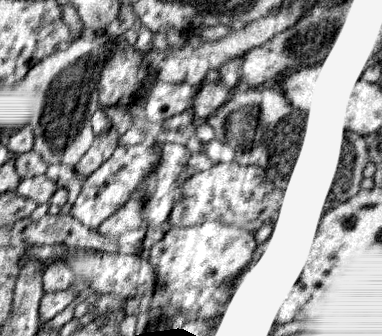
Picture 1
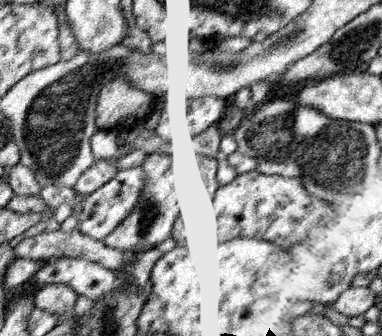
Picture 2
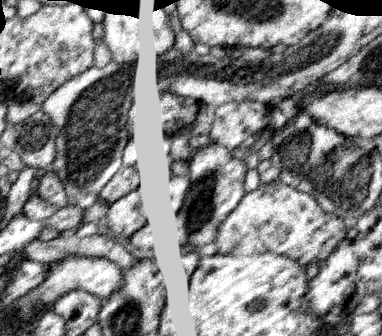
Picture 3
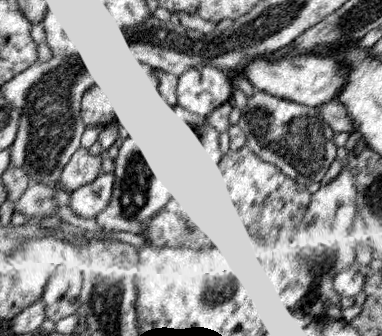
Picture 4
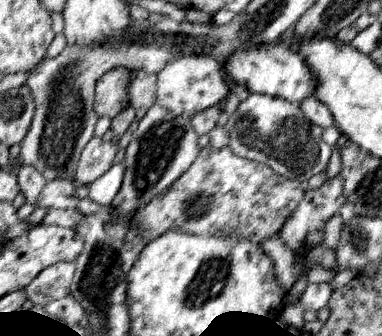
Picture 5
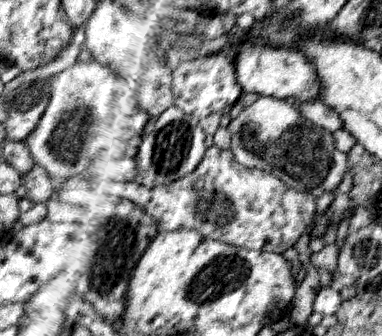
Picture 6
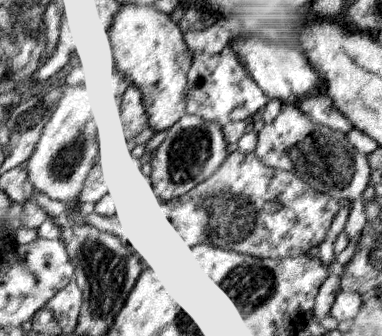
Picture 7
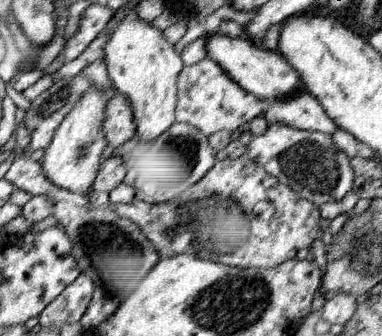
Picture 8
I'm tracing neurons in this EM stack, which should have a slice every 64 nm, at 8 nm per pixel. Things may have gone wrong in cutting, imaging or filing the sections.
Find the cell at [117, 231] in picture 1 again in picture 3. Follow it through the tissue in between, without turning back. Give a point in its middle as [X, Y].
[217, 181]

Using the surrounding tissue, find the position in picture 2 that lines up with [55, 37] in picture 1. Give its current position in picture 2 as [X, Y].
[48, 50]

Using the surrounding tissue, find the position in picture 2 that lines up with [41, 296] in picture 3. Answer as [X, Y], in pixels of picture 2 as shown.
[21, 293]

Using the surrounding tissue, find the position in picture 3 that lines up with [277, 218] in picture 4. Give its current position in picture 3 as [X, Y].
[312, 249]

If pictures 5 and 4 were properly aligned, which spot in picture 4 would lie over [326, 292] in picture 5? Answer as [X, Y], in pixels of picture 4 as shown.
[359, 280]

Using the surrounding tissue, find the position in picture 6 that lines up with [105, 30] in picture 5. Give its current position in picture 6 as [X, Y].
[126, 47]

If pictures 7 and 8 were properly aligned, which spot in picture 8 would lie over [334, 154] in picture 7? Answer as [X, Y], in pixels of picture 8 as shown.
[322, 160]

